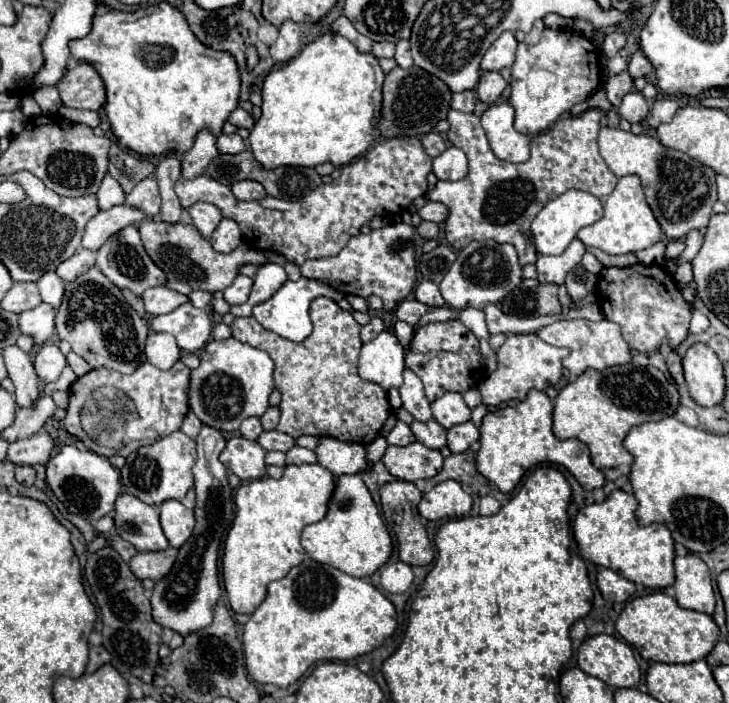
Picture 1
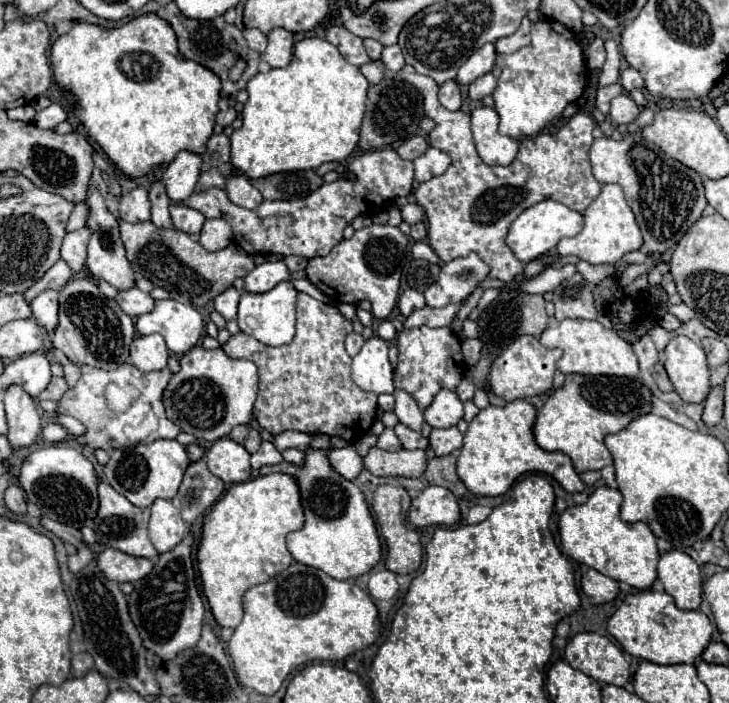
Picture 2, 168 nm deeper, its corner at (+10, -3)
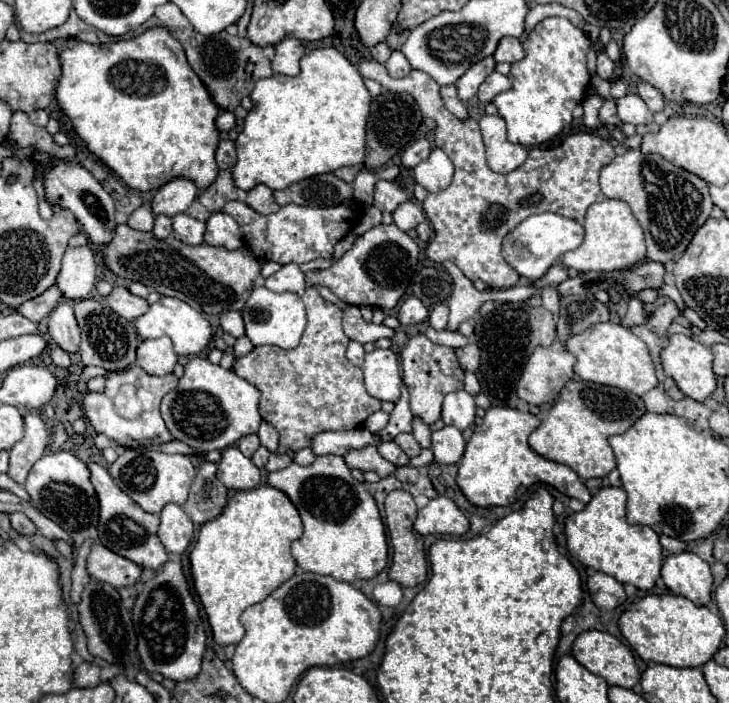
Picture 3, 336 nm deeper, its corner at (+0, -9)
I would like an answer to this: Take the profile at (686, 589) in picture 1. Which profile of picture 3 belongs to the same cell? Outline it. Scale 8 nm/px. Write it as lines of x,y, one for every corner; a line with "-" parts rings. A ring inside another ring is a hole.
678,553
678,555
668,555
662,565
662,579
666,587
682,597
688,597
694,605
706,607
712,599
712,573
706,561
702,561
696,553

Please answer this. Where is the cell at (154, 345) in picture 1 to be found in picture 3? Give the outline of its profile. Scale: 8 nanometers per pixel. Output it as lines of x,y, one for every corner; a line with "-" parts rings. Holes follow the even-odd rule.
158,337
158,339
142,341
138,345
136,363
148,375
168,375
168,373
172,373
174,365
178,363
178,357
172,349
170,337

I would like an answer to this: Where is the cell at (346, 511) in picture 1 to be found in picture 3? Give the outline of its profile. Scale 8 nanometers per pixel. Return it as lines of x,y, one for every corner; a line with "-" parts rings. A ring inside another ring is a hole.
342,455
316,457
316,461
308,467
290,463
286,469
270,473
268,485
284,491
290,497
290,501
298,507
298,513
302,517
304,535
292,543
292,555
298,567
310,573
330,575
336,581
346,581
346,583
372,579
386,567
388,543
386,543
386,533
384,533
384,525
380,519
380,511
376,507
374,497
366,491
366,487
350,475
350,469

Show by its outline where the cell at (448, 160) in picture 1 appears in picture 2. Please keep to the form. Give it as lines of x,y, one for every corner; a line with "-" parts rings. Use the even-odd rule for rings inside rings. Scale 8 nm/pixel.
428,147
428,151
420,157
416,157
412,163
414,163
416,179
422,183
422,181
428,181
436,175
442,175
450,165
450,157
436,147

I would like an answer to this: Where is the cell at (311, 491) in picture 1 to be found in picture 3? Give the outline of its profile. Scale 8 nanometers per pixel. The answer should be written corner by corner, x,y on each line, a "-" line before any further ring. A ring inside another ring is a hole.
270,485
234,493
222,515
202,525
190,563
194,587
208,613
216,643
236,645
244,637
244,627
240,625
242,611
266,599
294,575
296,561
290,545
302,537
302,531
298,509
288,501
286,493

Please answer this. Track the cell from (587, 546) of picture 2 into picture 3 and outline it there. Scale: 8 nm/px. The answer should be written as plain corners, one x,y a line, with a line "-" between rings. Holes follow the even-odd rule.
602,487
592,501
586,505
584,511
574,513
566,519
566,541
568,541
568,551
570,555
580,561
586,567
592,567
596,571
602,571
610,577
616,577
620,583
630,583
642,591
650,591
660,577
662,569
662,545
658,535
644,525
630,525
626,521
626,493
620,487

